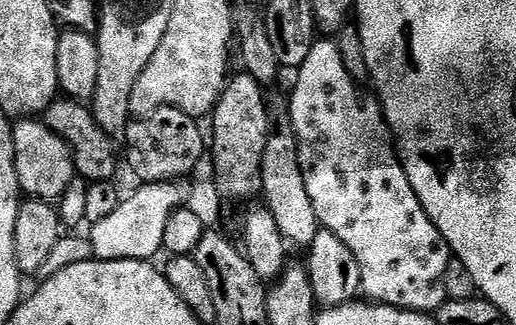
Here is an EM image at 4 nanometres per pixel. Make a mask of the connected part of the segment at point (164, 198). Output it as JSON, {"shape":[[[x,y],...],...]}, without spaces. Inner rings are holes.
{"shape":[[[177,180],[174,182],[154,182],[149,184],[140,184],[137,185],[137,190],[133,192],[132,195],[121,197],[120,203],[118,204],[118,208],[114,208],[114,212],[110,212],[110,216],[106,216],[103,220],[98,220],[97,222],[91,223],[90,230],[90,239],[92,241],[93,246],[93,259],[102,261],[102,262],[117,262],[118,260],[134,260],[135,262],[143,262],[145,260],[155,259],[155,254],[158,255],[163,251],[164,245],[162,244],[162,236],[166,232],[166,220],[170,220],[170,216],[173,212],[180,209],[181,206],[185,205],[189,201],[188,199],[188,185],[189,183],[184,180]]]}

